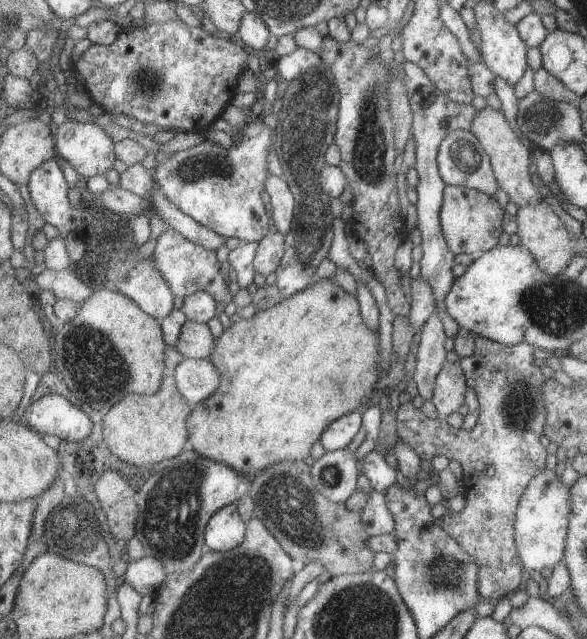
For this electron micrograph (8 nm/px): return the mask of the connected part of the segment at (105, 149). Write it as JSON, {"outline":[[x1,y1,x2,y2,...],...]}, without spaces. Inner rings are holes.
{"outline":[[68,119,55,128,57,150,86,179,115,166,116,143,99,124]]}

